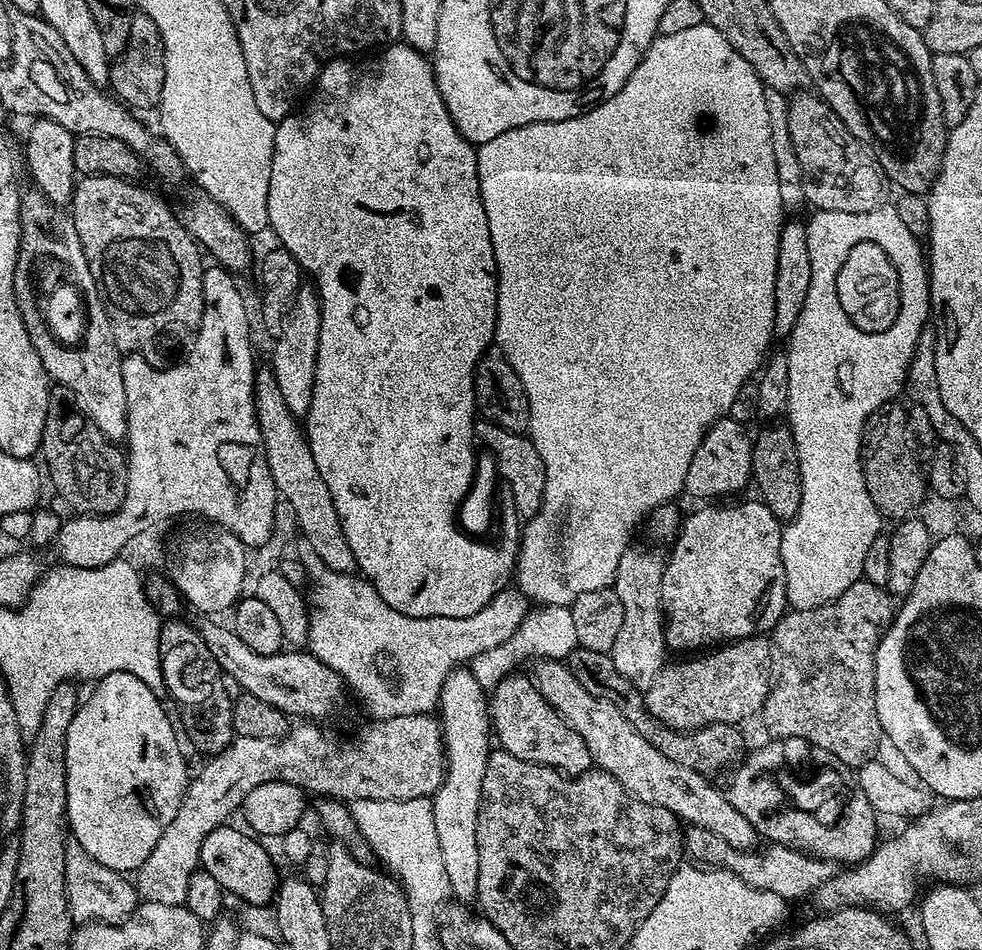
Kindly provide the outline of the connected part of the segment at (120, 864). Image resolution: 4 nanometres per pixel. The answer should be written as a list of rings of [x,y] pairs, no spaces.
[[[111,672],[99,677],[95,681],[94,687],[96,689],[89,696],[83,697],[80,707],[76,709],[74,714],[74,722],[70,722],[70,730],[66,730],[68,828],[71,839],[79,842],[82,850],[86,850],[86,854],[90,854],[90,858],[98,858],[98,862],[102,862],[102,866],[110,866],[110,870],[115,872],[132,874],[142,866],[142,862],[146,862],[146,858],[150,858],[150,850],[154,850],[158,838],[162,838],[162,830],[166,830],[166,826],[170,826],[170,822],[174,822],[174,814],[178,814],[178,806],[182,802],[184,791],[188,788],[190,771],[188,772],[188,764],[184,761],[184,752],[180,749],[181,737],[178,732],[178,737],[176,737],[176,732],[172,729],[172,720],[168,717],[167,710],[160,705],[162,703],[161,697],[154,695],[150,686],[146,686],[146,682],[142,682],[142,678],[129,672]]]

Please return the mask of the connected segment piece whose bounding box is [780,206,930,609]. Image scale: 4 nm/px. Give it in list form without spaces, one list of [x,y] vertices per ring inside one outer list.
[[[881,206],[869,212],[859,212],[858,214],[846,214],[845,212],[821,212],[819,210],[811,213],[813,216],[806,220],[808,225],[808,245],[810,246],[810,290],[807,291],[806,302],[802,307],[802,312],[798,316],[797,324],[792,330],[791,336],[786,340],[786,355],[788,358],[788,369],[790,370],[790,398],[788,399],[788,410],[786,413],[786,423],[794,434],[794,446],[798,450],[798,466],[800,467],[800,481],[802,482],[802,506],[798,514],[783,525],[780,534],[780,553],[782,554],[782,566],[786,574],[786,594],[789,605],[793,609],[813,608],[822,606],[834,598],[838,598],[850,585],[863,577],[863,563],[871,549],[874,540],[882,534],[882,517],[880,511],[874,506],[870,498],[870,490],[866,490],[864,481],[864,471],[860,465],[860,445],[864,429],[867,425],[870,414],[878,410],[878,406],[895,401],[896,396],[901,395],[908,378],[908,367],[914,358],[914,350],[918,346],[918,338],[922,330],[930,320],[930,305],[928,302],[928,276],[822,276],[822,266],[836,266],[838,260],[844,258],[846,250],[850,254],[850,246],[856,240],[862,238],[872,238],[878,240],[888,252],[896,252],[896,244],[906,246],[900,248],[898,254],[908,254],[910,250],[910,230],[900,230],[902,228],[902,218],[898,218],[895,207]]]

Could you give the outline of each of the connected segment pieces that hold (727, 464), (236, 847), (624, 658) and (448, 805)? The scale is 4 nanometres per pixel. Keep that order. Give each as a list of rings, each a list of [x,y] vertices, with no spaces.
[[[721,418],[712,423],[708,433],[702,438],[698,450],[694,450],[694,458],[690,458],[690,466],[686,469],[686,482],[684,492],[687,495],[697,496],[700,502],[708,502],[711,496],[719,492],[740,492],[744,487],[749,487],[752,480],[752,442],[753,437],[748,436],[749,429],[731,418]]]
[[[232,827],[215,828],[202,842],[200,868],[209,872],[225,893],[233,892],[234,895],[241,896],[248,904],[271,905],[278,887],[276,864],[272,861],[271,854],[260,845],[263,843],[255,835],[247,831],[239,832]]]
[[[629,546],[618,562],[614,589],[622,602],[622,628],[610,651],[612,665],[624,680],[638,689],[646,689],[666,663],[666,617],[660,591],[665,561],[648,548]]]
[[[461,666],[453,670],[444,680],[440,691],[438,705],[438,719],[444,730],[444,780],[436,795],[431,797],[432,813],[434,814],[434,830],[438,830],[438,846],[442,850],[442,864],[446,866],[446,878],[451,895],[460,900],[476,900],[478,890],[478,806],[482,794],[482,778],[486,778],[486,762],[490,745],[490,700],[486,691],[478,684],[468,666]]]

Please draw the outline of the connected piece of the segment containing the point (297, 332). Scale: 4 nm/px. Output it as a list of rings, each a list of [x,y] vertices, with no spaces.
[[[301,286],[291,310],[283,317],[280,332],[275,337],[275,348],[270,353],[270,365],[278,387],[290,411],[297,418],[307,417],[312,401],[312,387],[318,358],[318,334],[322,326],[320,297],[312,286]]]

